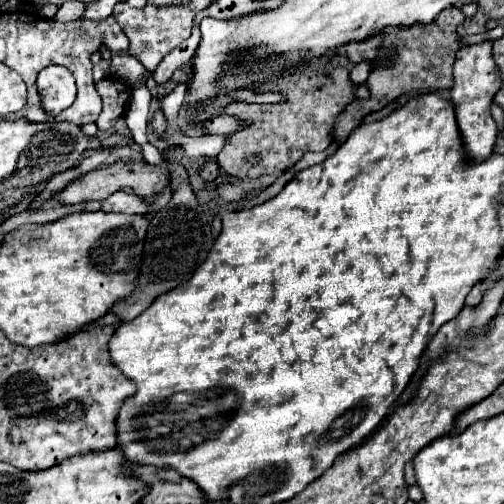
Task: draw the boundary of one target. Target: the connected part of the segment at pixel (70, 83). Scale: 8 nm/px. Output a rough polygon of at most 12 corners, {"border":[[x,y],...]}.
{"border":[[50,65],[38,75],[42,109],[58,115],[76,99],[66,67]]}

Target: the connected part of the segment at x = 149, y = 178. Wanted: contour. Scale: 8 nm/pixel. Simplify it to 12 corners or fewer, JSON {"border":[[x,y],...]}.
{"border":[[122,163],[94,169],[52,197],[104,201],[130,187],[154,197],[170,185],[170,167]]}

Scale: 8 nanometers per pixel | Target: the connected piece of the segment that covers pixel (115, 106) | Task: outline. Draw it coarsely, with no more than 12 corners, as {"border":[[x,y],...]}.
{"border":[[112,77],[96,83],[104,103],[96,125],[110,129],[126,111],[130,87]]}

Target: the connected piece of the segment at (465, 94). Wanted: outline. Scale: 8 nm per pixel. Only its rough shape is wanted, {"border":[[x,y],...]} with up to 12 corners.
{"border":[[492,41],[462,47],[450,97],[472,161],[490,157],[500,87]]}

